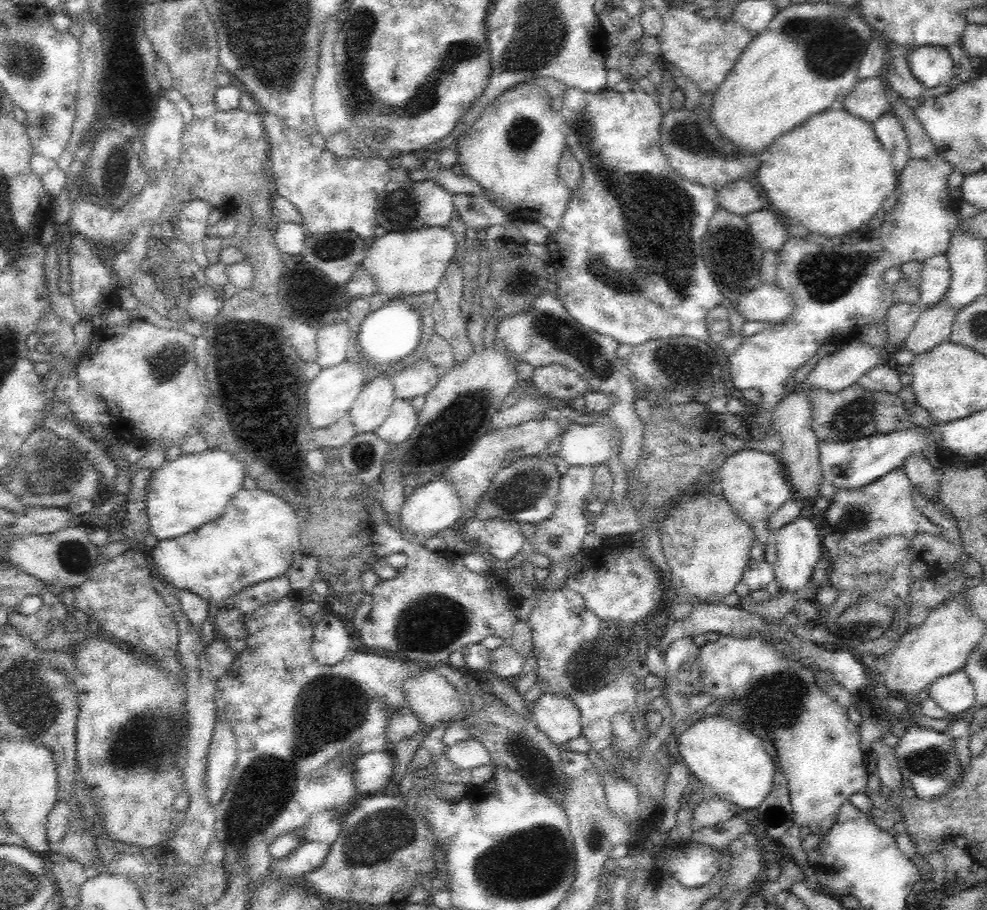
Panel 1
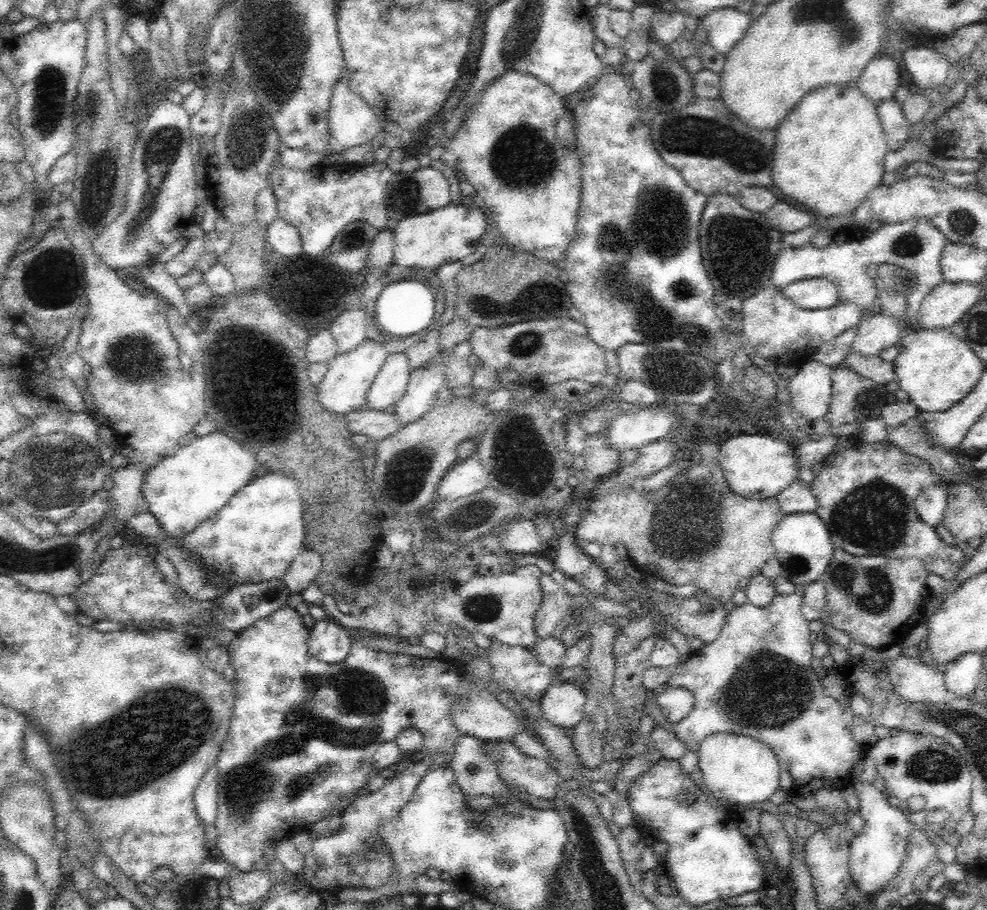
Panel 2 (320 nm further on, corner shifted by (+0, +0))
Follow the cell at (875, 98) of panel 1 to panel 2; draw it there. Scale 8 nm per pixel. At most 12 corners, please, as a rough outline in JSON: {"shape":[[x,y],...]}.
{"shape":[[888,56],[867,62],[855,83],[873,103],[900,86],[900,64]]}

